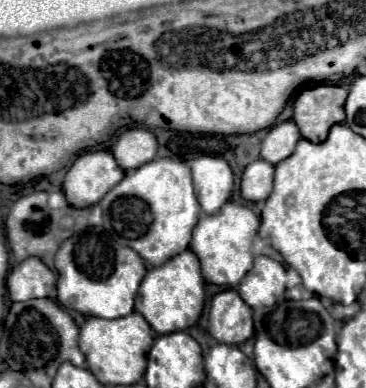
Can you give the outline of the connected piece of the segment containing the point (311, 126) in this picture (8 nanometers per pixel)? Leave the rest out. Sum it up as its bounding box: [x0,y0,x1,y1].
[293,84,349,142]

